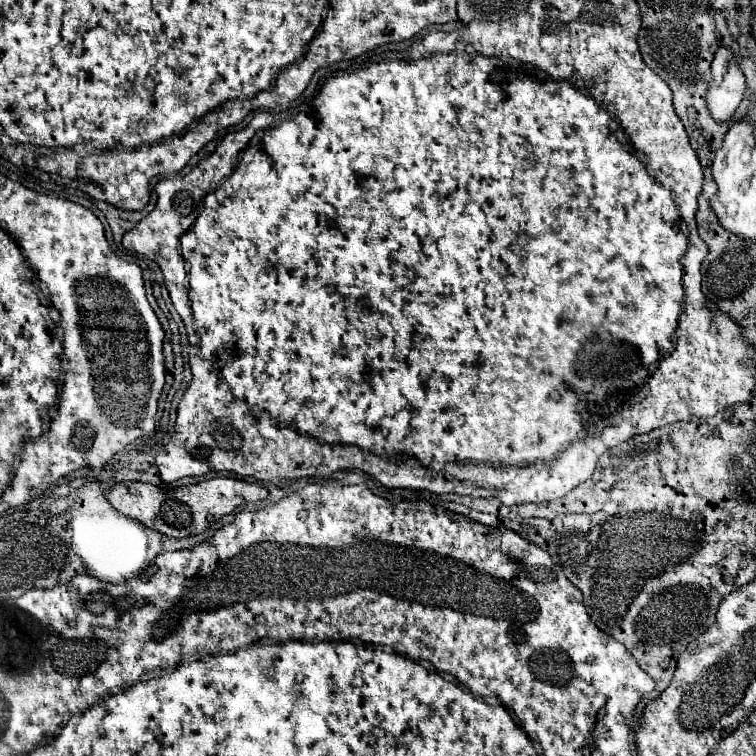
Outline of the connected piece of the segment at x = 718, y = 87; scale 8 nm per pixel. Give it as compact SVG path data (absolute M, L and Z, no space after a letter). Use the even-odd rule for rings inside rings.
M730 49L716 51L716 57L712 61L712 77L714 79L706 93L706 105L712 119L722 125L732 119L746 89L744 75Z

